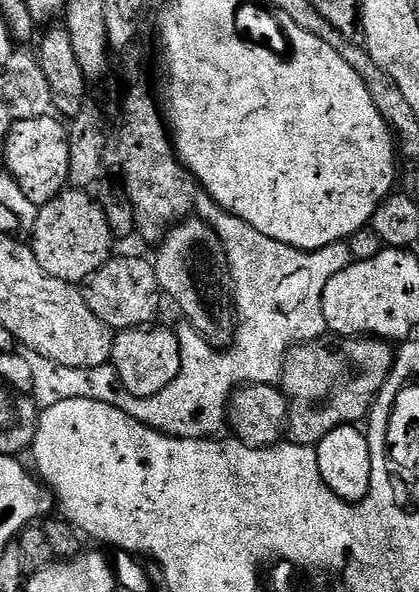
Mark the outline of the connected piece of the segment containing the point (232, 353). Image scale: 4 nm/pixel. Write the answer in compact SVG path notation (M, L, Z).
M200 191L195 212L200 219L215 230L225 246L225 254L229 258L231 277L235 283L235 310L237 313L237 327L235 338L230 345L220 350L210 344L202 334L189 322L178 325L179 345L181 346L181 370L161 394L149 398L137 398L117 386L115 369L110 364L102 364L96 368L78 368L77 366L61 366L61 362L53 362L53 358L45 358L37 354L37 350L23 348L21 354L25 362L33 370L33 386L30 395L40 409L57 406L57 402L65 402L69 398L89 398L117 406L125 410L127 416L137 418L142 424L156 428L167 436L206 440L220 435L219 432L229 424L229 405L231 396L237 388L245 384L273 384L278 385L283 379L283 363L288 352L297 344L304 344L307 340L316 340L328 331L323 313L323 295L325 286L333 274L345 270L353 263L351 259L350 243L340 242L330 244L316 252L306 252L288 244L277 242L273 238L265 238L261 230L253 230L249 222L225 211L207 192Z

